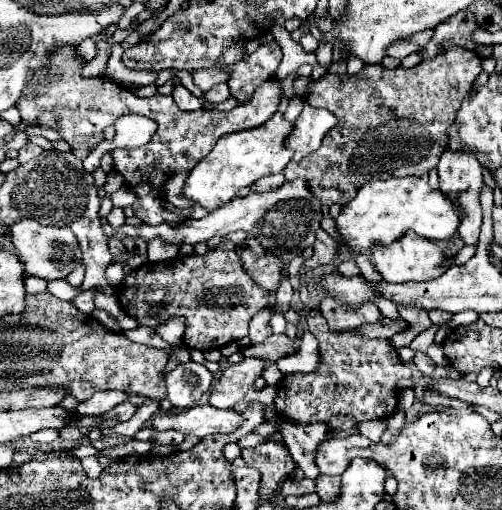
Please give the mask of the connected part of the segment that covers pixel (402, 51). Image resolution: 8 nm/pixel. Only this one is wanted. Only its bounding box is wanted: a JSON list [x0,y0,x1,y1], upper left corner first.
[387,41,419,59]

